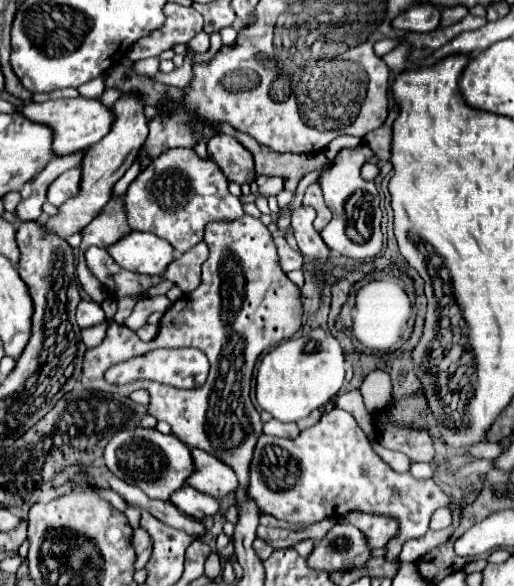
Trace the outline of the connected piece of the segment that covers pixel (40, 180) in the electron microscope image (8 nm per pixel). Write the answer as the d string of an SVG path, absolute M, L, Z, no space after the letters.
M82 153L76 155L66 155L66 157L52 157L52 161L48 161L48 165L36 173L36 177L32 177L32 181L24 183L20 189L22 201L16 207L16 217L20 221L36 221L42 219L42 205L46 201L46 191L48 185L66 169L80 165L80 157Z

